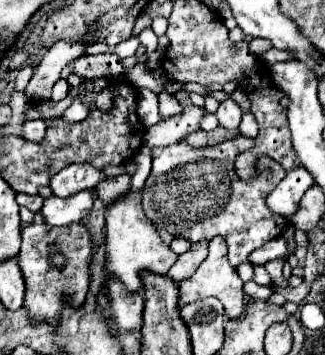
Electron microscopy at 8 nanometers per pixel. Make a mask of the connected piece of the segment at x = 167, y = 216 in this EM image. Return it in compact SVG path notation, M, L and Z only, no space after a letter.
M237 136L233 140L221 142L217 146L203 146L203 148L193 148L187 142L177 142L171 144L167 148L153 148L153 170L143 186L143 210L149 216L151 222L155 222L155 226L159 230L167 230L173 236L181 236L191 240L193 244L199 240L211 240L213 236L223 236L227 246L229 246L229 262L233 268L237 268L241 262L249 260L249 254L257 248L261 248L265 242L281 236L285 232L285 228L289 226L289 220L281 218L279 214L267 210L265 206L265 198L267 194L285 178L285 170L279 162L267 158L267 156L259 156L257 164L263 170L271 170L271 176L265 174L257 174L255 180L239 180L235 176L235 158L253 148L253 138L245 138L245 136Z

